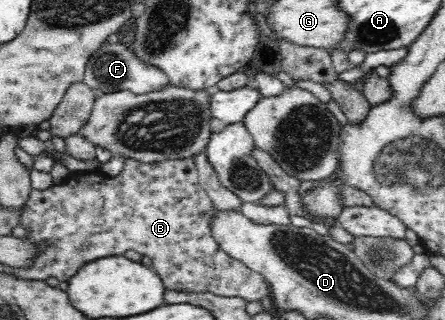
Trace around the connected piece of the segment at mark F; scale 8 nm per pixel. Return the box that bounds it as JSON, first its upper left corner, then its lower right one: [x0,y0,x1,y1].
[83,42,169,95]

